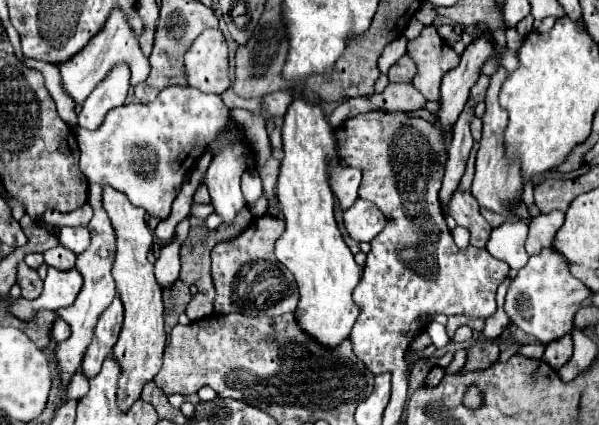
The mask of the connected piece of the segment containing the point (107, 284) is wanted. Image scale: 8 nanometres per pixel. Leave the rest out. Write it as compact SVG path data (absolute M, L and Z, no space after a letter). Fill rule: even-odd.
M89 185L87 201L93 208L92 221L88 223L90 247L84 253L80 253L78 261L76 261L76 269L80 271L80 275L84 279L84 285L82 285L82 291L78 293L78 297L76 297L72 307L58 309L58 315L72 329L70 339L56 347L56 361L58 361L58 367L62 371L64 385L68 385L70 377L76 373L76 369L78 369L82 357L84 357L84 351L86 351L86 347L92 341L92 331L94 331L94 325L96 325L100 313L104 311L104 307L108 307L112 303L112 299L116 295L114 279L112 279L112 273L110 273L112 271L112 261L114 261L114 251L116 251L116 237L114 237L114 229L110 225L110 219L108 219L108 215L102 206L101 185Z

